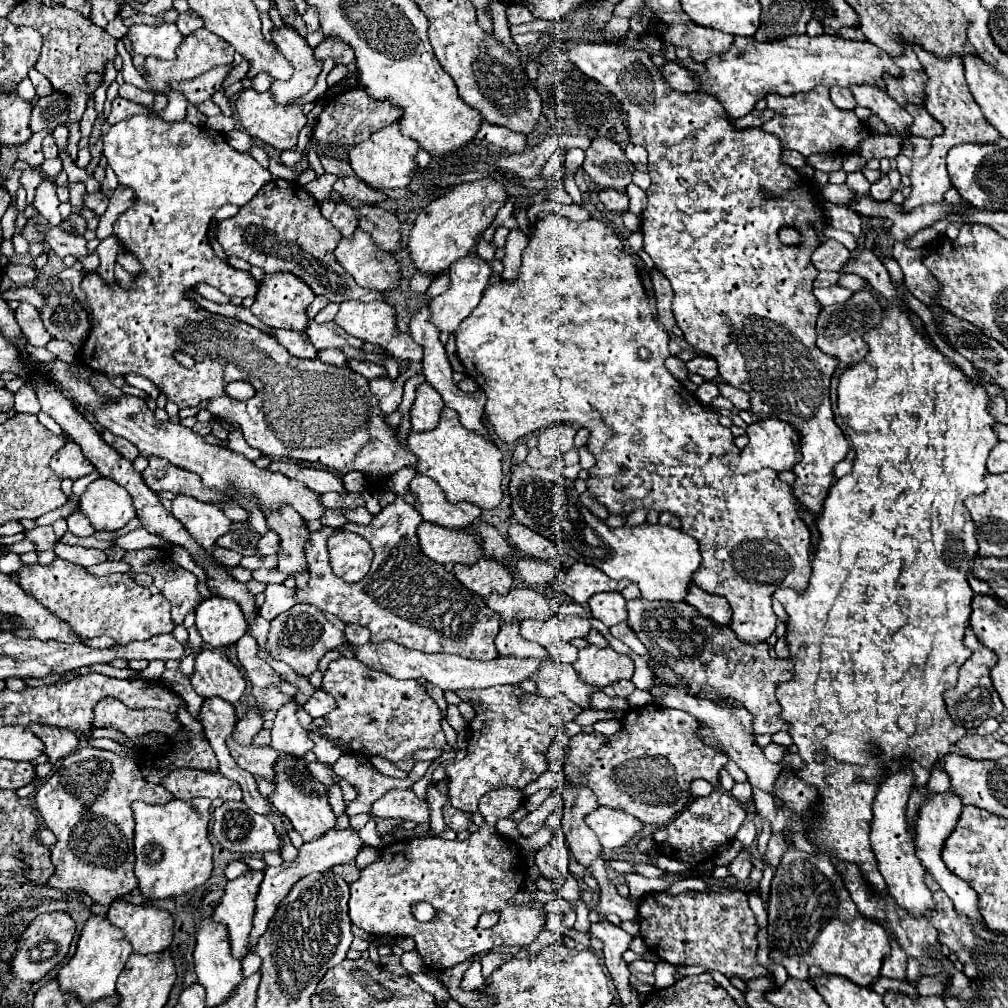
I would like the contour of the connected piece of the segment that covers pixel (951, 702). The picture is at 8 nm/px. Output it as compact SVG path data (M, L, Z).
M967 628L965 632L965 638L963 638L965 646L971 650L971 658L961 666L959 670L959 680L953 688L949 688L943 698L945 698L945 704L947 704L947 712L951 716L951 720L967 730L973 730L977 728L981 722L985 722L987 718L997 718L1001 716L1003 712L1003 702L999 698L999 694L995 692L993 684L991 684L991 678L989 678L989 668L997 662L997 656L985 648L977 636L973 634L971 628Z

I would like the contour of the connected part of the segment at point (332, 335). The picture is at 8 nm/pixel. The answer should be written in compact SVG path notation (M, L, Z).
M311 320L309 328L305 330L305 334L309 336L311 344L317 350L325 350L325 348L341 348L341 346L355 346L355 348L363 348L363 340L347 334L343 328L339 328L335 322L327 322L327 324L317 324Z

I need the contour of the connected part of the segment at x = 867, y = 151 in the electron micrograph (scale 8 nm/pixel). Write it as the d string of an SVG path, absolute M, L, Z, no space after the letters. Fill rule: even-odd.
M873 134L873 136L869 136L867 140L863 140L861 142L861 146L859 146L859 154L865 158L865 160L871 160L871 158L877 158L877 160L881 160L881 158L895 158L897 154L899 154L899 142L901 138L897 136L897 140L895 140L895 136L891 136L891 134Z

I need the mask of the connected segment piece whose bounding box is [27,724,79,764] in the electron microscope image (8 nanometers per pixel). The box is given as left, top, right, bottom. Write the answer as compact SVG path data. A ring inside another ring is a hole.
M31 724L27 726L37 738L43 740L45 744L45 754L49 756L49 764L55 764L59 758L73 754L79 746L79 738L73 732L61 730L61 728L51 728L45 724Z

